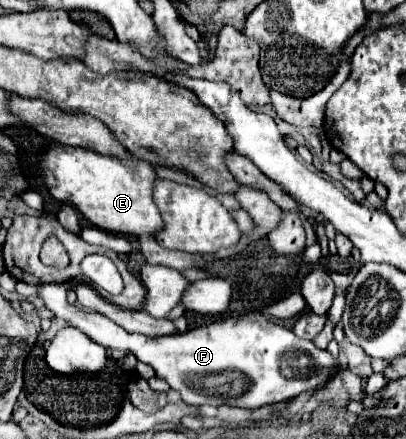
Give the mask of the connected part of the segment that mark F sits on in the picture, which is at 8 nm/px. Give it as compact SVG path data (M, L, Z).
M42 284L40 298L56 318L80 328L94 342L110 350L130 352L140 362L152 366L156 376L166 380L172 390L180 392L182 400L190 406L228 404L240 408L260 408L266 404L288 402L302 392L324 386L332 378L334 358L330 352L318 350L310 340L298 338L292 330L270 322L258 312L248 312L238 318L224 318L184 334L178 332L150 338L146 334L126 332L102 314L84 312L76 306L70 306L64 284Z

